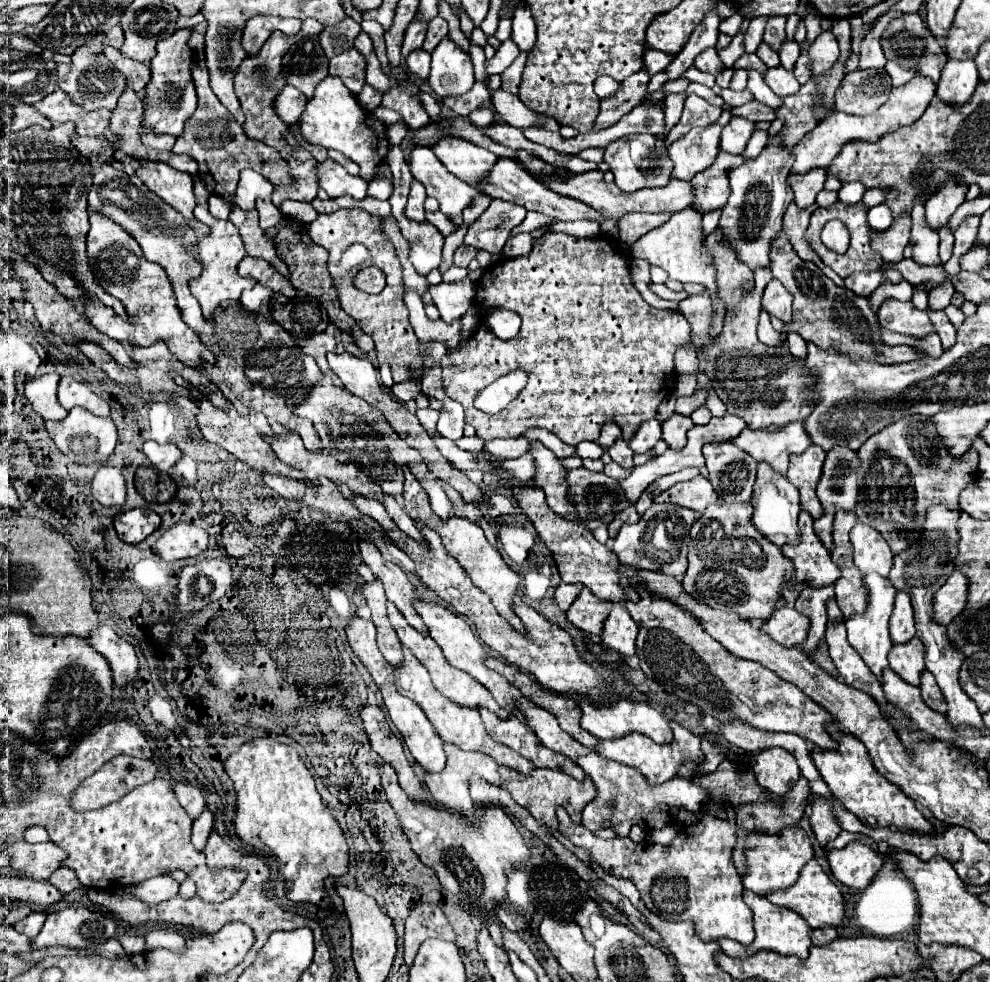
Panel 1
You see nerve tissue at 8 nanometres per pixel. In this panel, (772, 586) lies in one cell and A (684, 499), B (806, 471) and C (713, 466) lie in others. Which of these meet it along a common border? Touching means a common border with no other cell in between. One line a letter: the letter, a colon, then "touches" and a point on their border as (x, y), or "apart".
A: touches (706, 507)
B: apart
C: touches (734, 501)

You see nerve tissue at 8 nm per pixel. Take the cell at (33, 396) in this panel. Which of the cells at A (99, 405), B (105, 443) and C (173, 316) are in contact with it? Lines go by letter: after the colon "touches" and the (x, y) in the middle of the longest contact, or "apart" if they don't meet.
A: touches (57, 397)
B: touches (57, 421)
C: apart

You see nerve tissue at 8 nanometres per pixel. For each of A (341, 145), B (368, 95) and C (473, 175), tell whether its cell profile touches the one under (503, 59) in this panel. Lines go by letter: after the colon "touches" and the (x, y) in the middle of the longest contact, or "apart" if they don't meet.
A: apart
B: apart
C: apart

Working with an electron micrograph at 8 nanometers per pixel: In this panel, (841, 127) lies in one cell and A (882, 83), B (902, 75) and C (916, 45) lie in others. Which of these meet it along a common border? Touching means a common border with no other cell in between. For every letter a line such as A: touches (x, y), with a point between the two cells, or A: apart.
A: touches (868, 114)
B: touches (904, 84)
C: touches (926, 77)

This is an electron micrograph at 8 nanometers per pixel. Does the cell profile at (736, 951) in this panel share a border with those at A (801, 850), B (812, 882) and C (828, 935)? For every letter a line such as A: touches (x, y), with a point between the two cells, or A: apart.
A: touches (754, 892)
B: touches (790, 909)
C: touches (810, 937)

